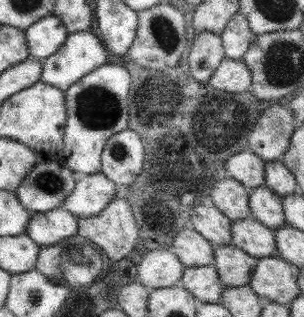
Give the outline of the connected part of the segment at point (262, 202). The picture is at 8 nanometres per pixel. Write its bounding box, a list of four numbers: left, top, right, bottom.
[250,187,283,230]

